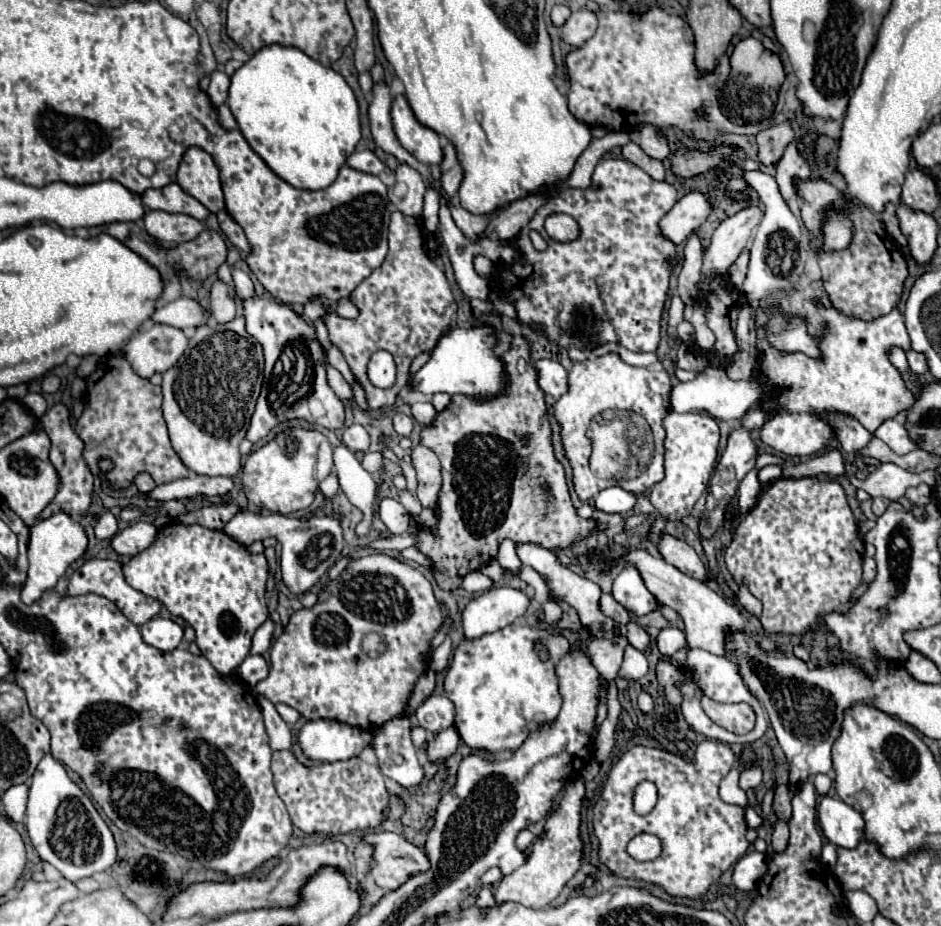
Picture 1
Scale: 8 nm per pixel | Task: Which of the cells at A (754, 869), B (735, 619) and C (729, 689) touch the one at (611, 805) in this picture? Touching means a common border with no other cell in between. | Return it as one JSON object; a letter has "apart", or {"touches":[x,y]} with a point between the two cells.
{"A":{"touches":[740,858]},"B":"apart","C":{"touches":[717,740]}}

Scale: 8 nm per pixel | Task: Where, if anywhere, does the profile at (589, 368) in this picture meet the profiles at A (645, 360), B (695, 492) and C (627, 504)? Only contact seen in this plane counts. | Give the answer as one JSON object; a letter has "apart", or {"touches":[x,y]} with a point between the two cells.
{"A":{"touches":[623,360]},"B":{"touches":[663,448]},"C":{"touches":[619,486]}}

